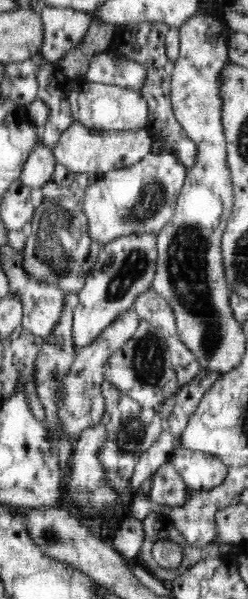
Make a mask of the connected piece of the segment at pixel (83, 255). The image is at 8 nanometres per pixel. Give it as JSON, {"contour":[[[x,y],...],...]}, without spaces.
{"contour":[[[45,196],[27,228],[23,249],[23,268],[31,276],[56,285],[64,292],[78,294],[99,257],[101,245],[88,237],[87,216],[77,199],[69,196]]]}

